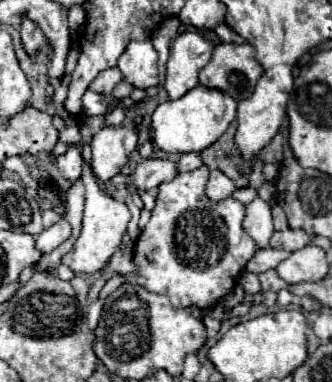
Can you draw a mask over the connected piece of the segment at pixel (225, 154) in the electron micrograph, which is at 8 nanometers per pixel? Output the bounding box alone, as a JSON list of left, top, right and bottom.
[201,121,241,179]

